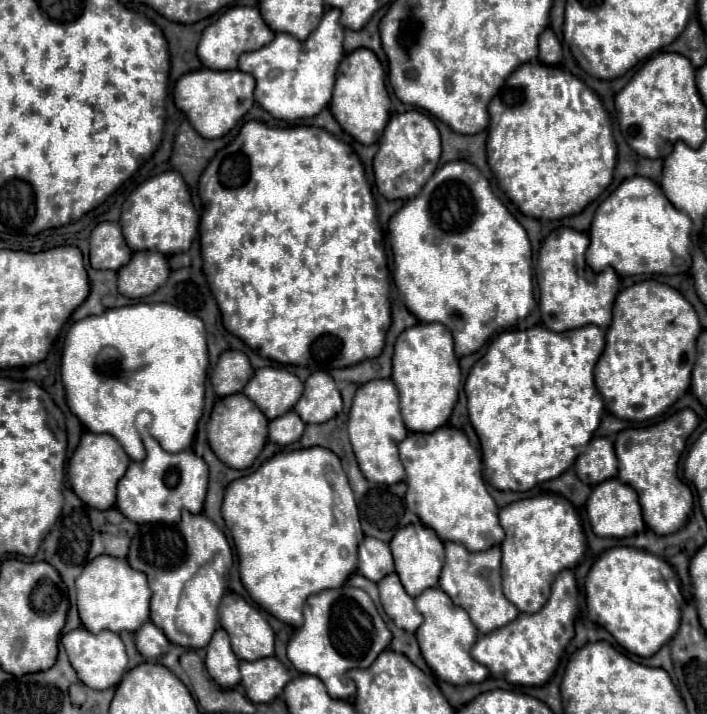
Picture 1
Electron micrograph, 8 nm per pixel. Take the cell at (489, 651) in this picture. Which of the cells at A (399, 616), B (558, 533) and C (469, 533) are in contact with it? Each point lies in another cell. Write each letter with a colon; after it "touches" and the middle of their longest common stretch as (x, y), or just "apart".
A: apart
B: touches (549, 593)
C: apart

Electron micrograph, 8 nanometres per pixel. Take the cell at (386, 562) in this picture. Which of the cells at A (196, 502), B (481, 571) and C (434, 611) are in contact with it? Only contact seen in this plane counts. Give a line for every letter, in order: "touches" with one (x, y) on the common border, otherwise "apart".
A: apart
B: apart
C: apart

